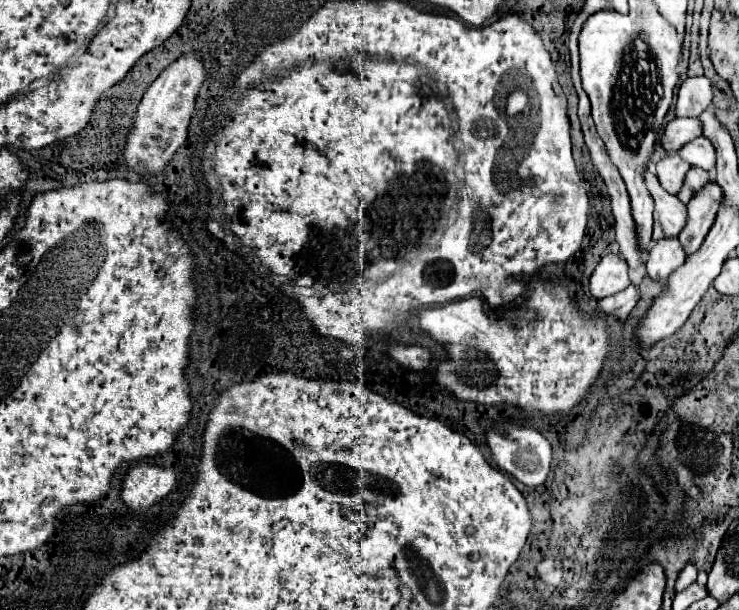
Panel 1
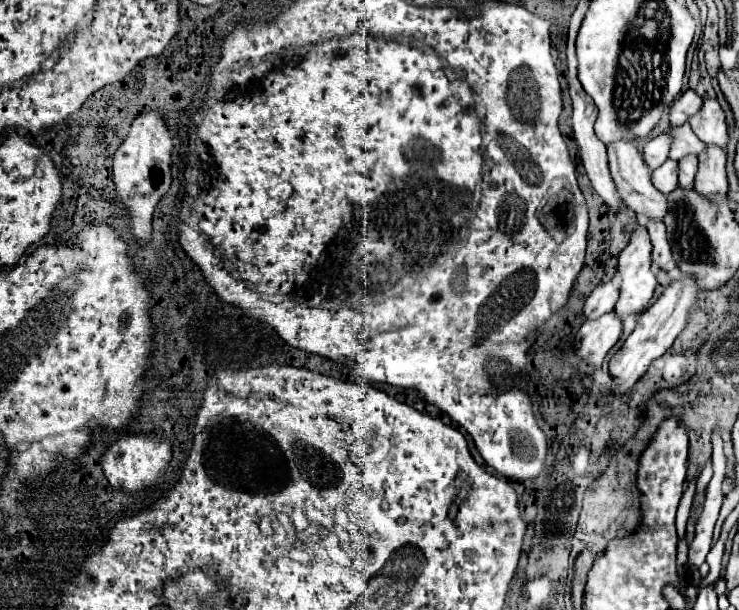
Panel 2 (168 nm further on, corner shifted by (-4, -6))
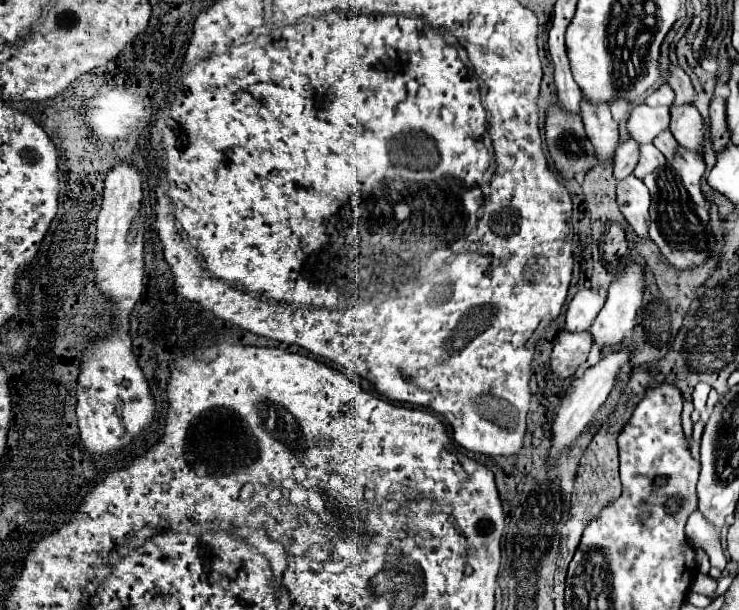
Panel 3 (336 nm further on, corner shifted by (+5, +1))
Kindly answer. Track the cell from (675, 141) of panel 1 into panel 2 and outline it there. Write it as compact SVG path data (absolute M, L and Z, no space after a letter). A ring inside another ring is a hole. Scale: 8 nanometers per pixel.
M665 133L647 141L647 145L643 147L643 159L645 159L647 167L651 167L651 171L665 163L667 153L669 153L669 145L671 145L671 139Z

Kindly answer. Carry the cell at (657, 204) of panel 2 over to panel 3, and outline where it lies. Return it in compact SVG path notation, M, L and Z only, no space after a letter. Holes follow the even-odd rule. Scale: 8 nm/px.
M582 100L582 122L588 134L588 140L594 146L596 160L600 164L614 162L614 152L618 148L618 124L610 116L606 104L594 106L588 100Z

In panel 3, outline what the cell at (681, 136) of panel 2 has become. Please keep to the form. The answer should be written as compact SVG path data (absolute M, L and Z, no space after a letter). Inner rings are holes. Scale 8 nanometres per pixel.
M640 104L632 110L630 120L628 120L628 132L640 144L652 144L654 138L660 136L668 128L670 128L670 108L668 106L650 108L646 104Z

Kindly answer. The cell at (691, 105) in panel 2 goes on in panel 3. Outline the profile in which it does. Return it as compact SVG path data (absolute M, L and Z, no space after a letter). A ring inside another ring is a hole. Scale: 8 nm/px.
M668 84L660 86L646 98L648 106L672 106L672 102L674 102L674 90Z

